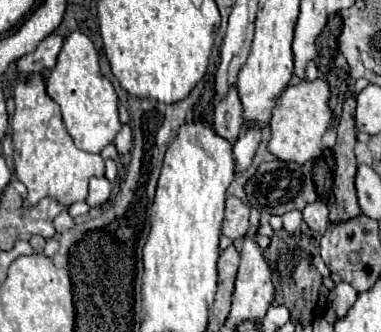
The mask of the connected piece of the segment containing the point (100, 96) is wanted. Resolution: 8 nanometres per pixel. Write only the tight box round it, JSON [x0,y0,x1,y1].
[46,32,122,152]

